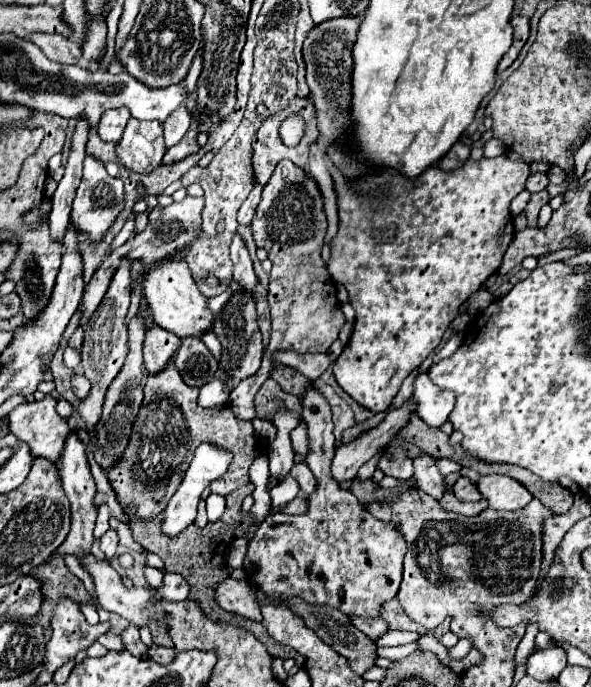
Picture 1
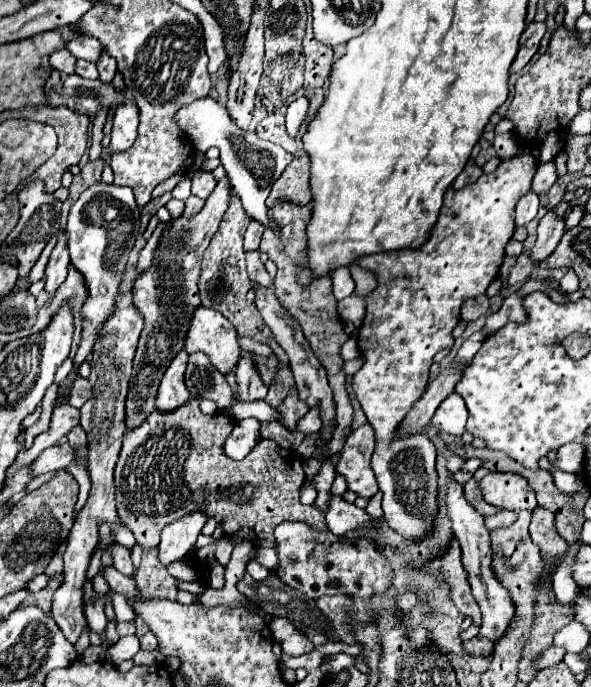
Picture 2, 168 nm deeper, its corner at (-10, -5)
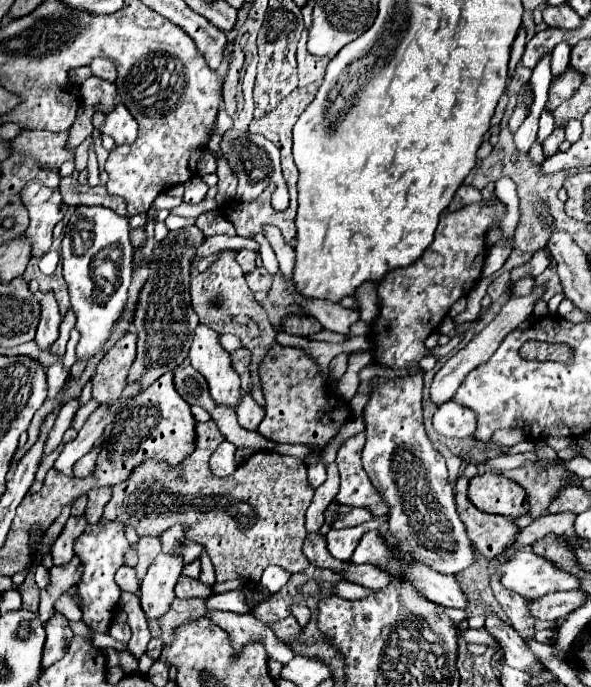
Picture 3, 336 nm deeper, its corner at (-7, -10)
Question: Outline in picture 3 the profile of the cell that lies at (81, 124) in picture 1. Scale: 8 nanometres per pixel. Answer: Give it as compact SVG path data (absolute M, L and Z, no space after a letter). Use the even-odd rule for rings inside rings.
M45 291L39 303L41 303L41 319L39 319L39 325L37 325L35 341L41 349L47 349L49 345L53 345L53 341L59 335L61 315L59 315L59 307L57 307L53 291Z

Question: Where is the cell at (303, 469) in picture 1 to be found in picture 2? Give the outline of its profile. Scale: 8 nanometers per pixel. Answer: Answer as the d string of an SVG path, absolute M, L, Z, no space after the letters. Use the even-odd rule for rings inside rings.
M332 496L330 510L326 514L328 530L336 536L344 536L350 530L366 530L374 528L376 520L366 514L366 510L356 508L354 504L348 504L342 500L342 496Z

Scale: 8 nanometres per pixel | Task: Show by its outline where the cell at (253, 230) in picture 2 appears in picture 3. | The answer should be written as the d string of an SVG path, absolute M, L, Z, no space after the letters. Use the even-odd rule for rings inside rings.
M239 249L237 251L237 263L241 265L241 269L245 273L249 273L249 271L255 269L255 259L257 259L255 251L249 251L249 249Z

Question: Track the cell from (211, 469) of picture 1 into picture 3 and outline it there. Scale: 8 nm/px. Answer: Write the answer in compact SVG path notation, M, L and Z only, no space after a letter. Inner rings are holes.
M159 553L151 563L141 583L141 607L149 619L157 619L169 611L175 599L175 581L181 575L183 563L177 555Z

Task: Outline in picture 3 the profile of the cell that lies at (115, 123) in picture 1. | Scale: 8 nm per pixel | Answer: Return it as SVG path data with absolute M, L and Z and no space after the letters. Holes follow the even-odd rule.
M119 103L109 115L95 113L93 125L115 139L115 145L131 145L137 139L137 121L127 111L123 103Z

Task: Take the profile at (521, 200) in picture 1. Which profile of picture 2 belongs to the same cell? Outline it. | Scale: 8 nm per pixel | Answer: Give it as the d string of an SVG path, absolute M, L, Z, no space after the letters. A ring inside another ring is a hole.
M528 190L516 204L516 226L526 226L538 212L538 194Z

